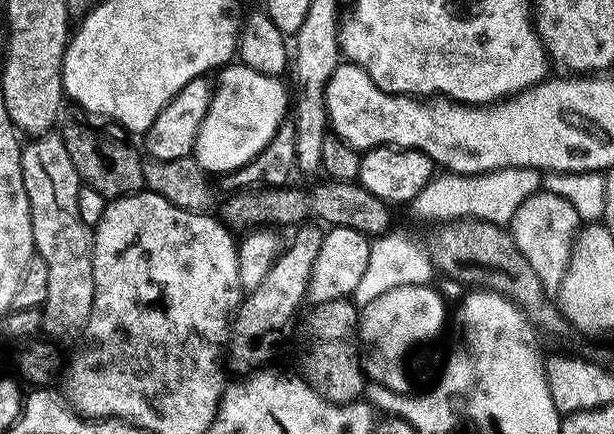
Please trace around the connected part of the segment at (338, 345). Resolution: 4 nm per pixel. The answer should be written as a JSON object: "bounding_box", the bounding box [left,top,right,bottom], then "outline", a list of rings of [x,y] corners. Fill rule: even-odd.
{"bounding_box":[307,299,365,405],"outline":[[[339,299],[322,303],[311,328],[311,344],[307,372],[310,381],[324,397],[343,405],[353,402],[362,394],[365,378],[361,364],[361,316],[358,307],[350,299]]]}

